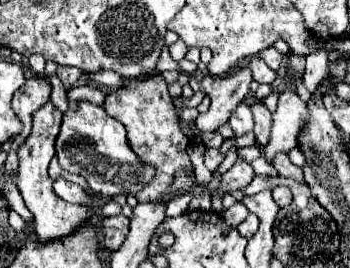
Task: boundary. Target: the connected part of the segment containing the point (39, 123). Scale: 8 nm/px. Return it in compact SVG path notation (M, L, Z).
M52 101L44 103L34 115L32 115L32 133L24 141L24 145L18 149L18 161L20 161L20 171L18 171L18 189L24 197L26 207L34 215L34 225L36 225L36 235L38 241L48 241L56 237L66 237L80 225L80 221L86 221L94 215L92 209L84 205L72 205L66 201L60 201L56 193L52 193L52 179L48 175L48 163L54 157L54 143L56 135L60 131L60 121L62 121L62 111L52 105Z

